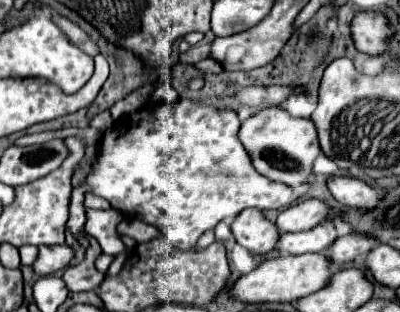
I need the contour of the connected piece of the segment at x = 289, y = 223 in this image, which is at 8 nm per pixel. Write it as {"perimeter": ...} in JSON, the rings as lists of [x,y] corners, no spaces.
{"perimeter":[[[306,199],[294,203],[278,213],[276,227],[280,233],[294,233],[294,231],[308,231],[328,219],[328,207],[320,199]]]}

